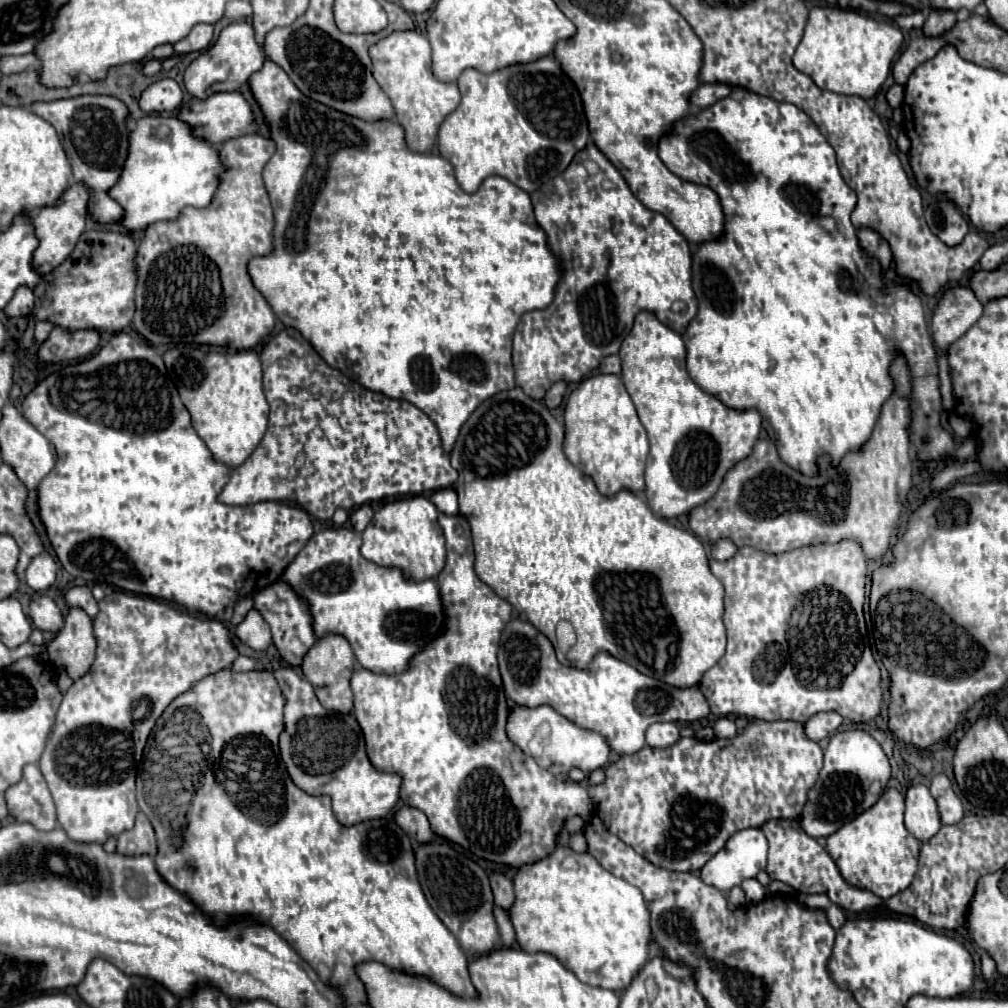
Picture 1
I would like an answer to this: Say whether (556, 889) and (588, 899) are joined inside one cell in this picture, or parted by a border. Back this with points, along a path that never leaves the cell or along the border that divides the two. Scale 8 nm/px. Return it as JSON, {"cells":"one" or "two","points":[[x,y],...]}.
{"cells":"one","points":[[565,889]]}

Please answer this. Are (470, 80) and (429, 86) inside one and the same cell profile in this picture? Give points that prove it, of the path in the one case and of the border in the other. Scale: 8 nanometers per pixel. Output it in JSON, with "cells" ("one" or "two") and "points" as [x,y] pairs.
{"cells":"two","points":[[436,147],[441,123],[460,103],[461,94],[457,83]]}

